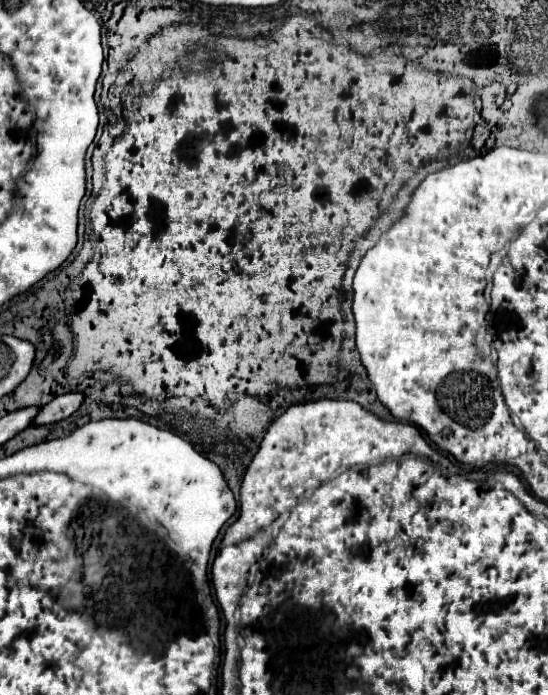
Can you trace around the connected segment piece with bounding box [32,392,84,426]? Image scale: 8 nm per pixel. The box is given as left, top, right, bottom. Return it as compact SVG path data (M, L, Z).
M68 392L62 396L56 396L54 400L50 400L48 404L40 406L38 416L32 420L34 426L42 426L42 424L52 424L58 420L68 418L72 412L78 410L78 406L82 404L84 396L80 392Z

